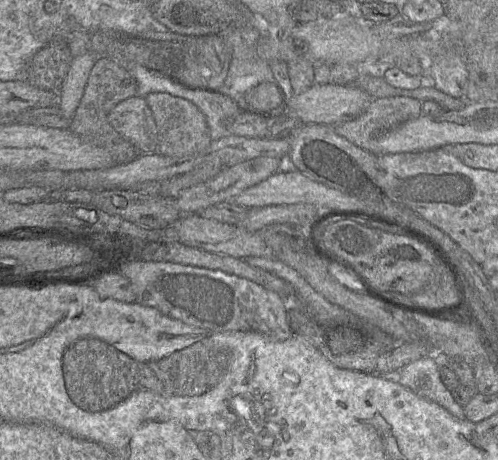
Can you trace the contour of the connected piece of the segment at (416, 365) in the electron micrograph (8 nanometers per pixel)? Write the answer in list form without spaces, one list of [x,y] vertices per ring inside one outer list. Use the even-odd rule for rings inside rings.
[[[434,356],[421,357],[384,378],[400,383],[420,397],[433,401],[459,419],[466,419],[464,409],[453,398],[440,378],[440,360]]]

